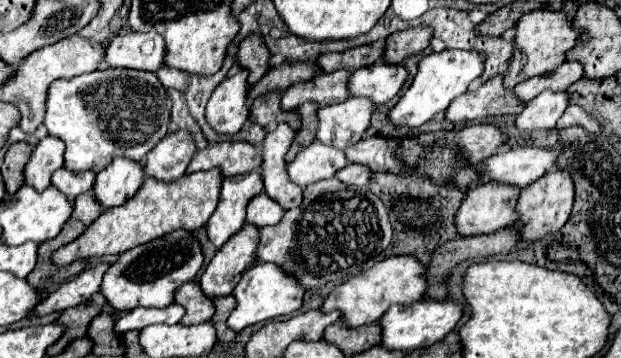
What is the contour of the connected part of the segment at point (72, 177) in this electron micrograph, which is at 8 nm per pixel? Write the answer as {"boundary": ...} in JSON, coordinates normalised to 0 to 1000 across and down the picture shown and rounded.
{"boundary":[[[97,469],[84,492],[84,514],[103,536],[110,553],[122,553],[126,542],[145,531],[151,520],[155,480],[113,480],[106,469]]]}

